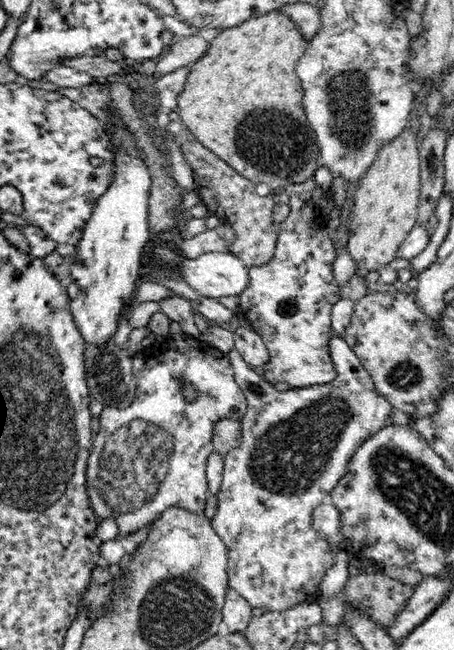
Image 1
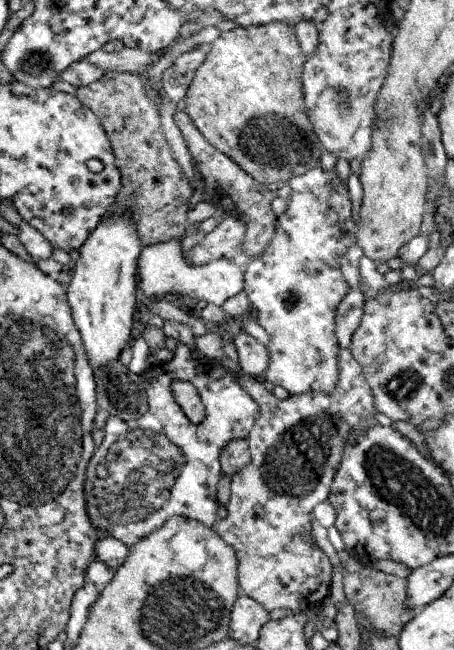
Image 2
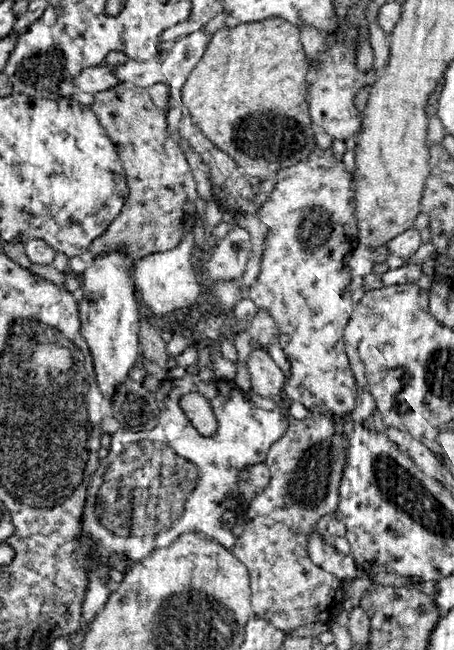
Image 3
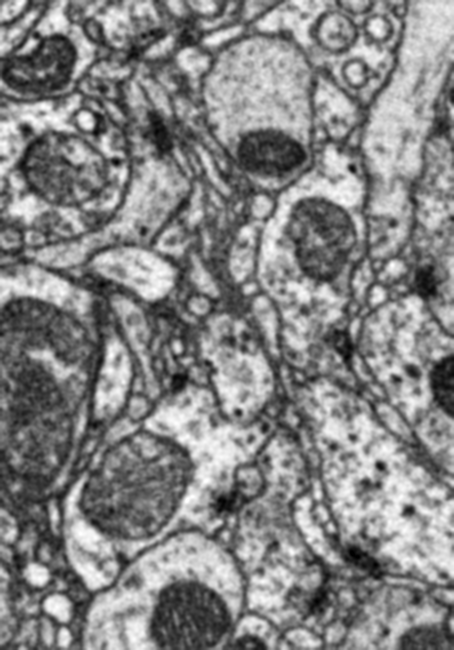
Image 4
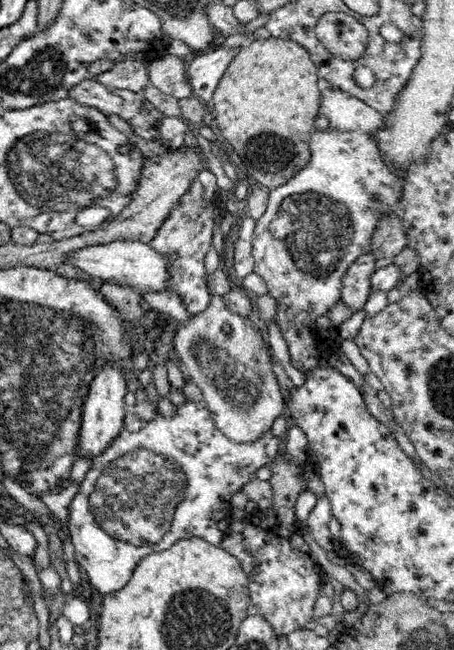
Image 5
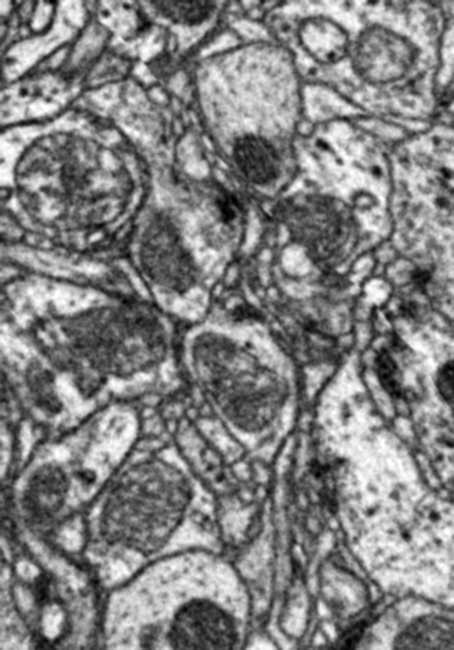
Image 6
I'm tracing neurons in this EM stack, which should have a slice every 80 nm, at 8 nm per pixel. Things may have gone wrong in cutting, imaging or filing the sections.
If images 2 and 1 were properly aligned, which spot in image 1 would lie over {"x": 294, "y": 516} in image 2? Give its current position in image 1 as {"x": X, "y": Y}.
{"x": 286, "y": 515}

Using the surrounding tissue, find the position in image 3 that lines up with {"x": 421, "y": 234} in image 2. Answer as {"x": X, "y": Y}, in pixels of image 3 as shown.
{"x": 421, "y": 221}

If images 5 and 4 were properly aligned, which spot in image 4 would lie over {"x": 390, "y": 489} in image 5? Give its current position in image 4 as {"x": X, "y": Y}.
{"x": 392, "y": 485}

